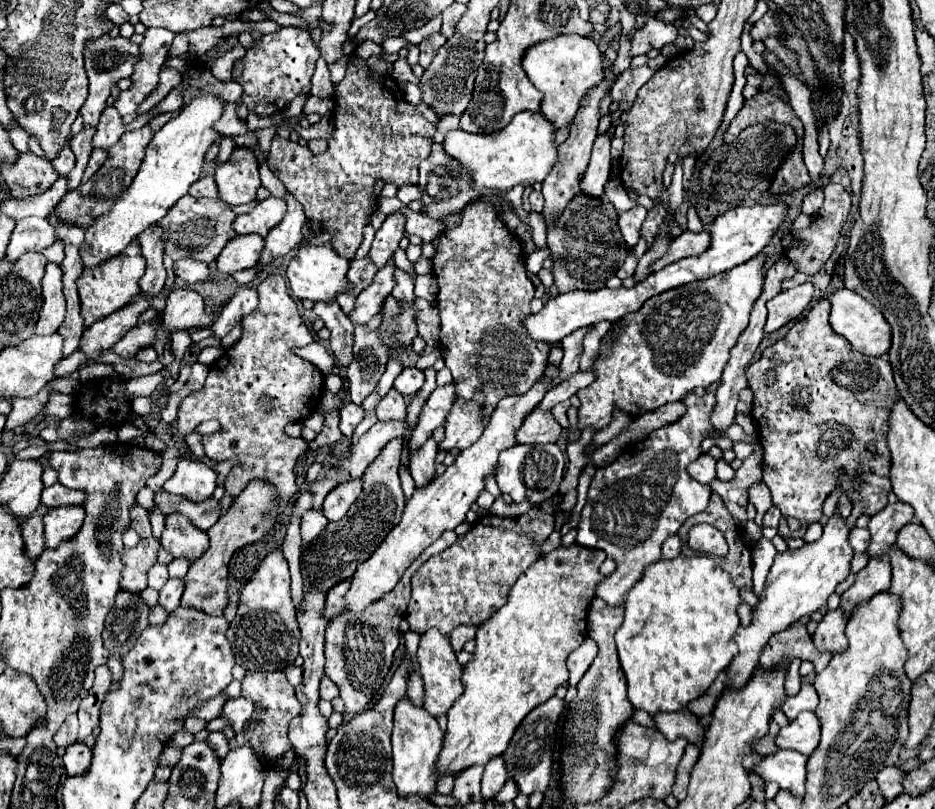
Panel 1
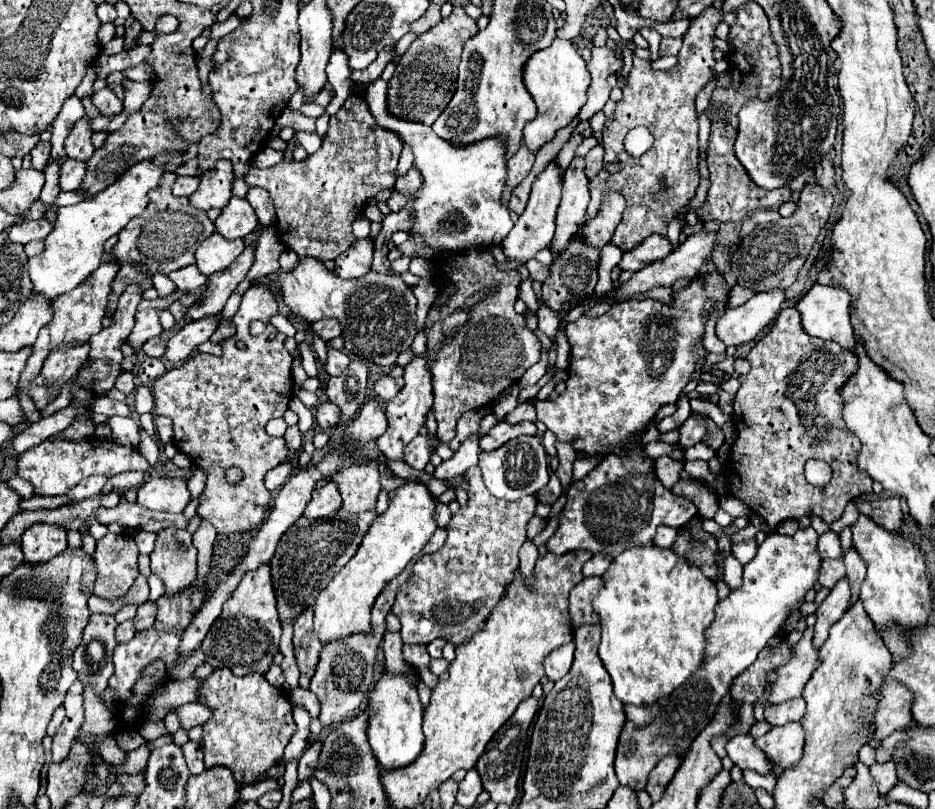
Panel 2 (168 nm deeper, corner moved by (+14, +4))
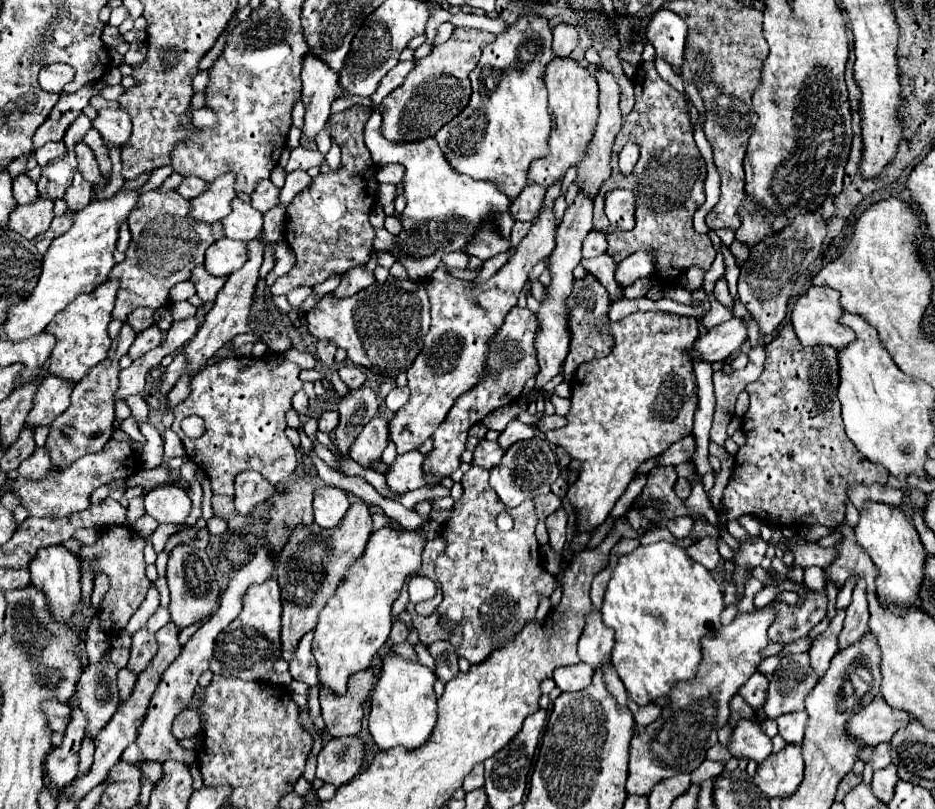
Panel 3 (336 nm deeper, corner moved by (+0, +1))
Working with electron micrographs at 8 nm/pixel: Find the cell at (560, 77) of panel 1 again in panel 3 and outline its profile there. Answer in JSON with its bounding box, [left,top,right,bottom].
[528,59,598,187]

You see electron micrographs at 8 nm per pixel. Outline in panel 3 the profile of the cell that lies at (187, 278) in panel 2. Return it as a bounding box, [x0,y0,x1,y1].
[190,267,226,301]

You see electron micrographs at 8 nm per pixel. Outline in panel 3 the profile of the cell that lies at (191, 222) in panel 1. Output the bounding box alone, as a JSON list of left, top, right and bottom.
[110,189,214,321]

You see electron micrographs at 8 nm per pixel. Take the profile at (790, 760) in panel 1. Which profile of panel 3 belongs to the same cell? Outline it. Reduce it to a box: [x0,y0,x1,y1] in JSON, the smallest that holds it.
[728,719,772,763]

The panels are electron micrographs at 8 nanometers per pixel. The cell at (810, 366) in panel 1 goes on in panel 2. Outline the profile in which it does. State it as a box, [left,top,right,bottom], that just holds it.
[724,306,872,528]

